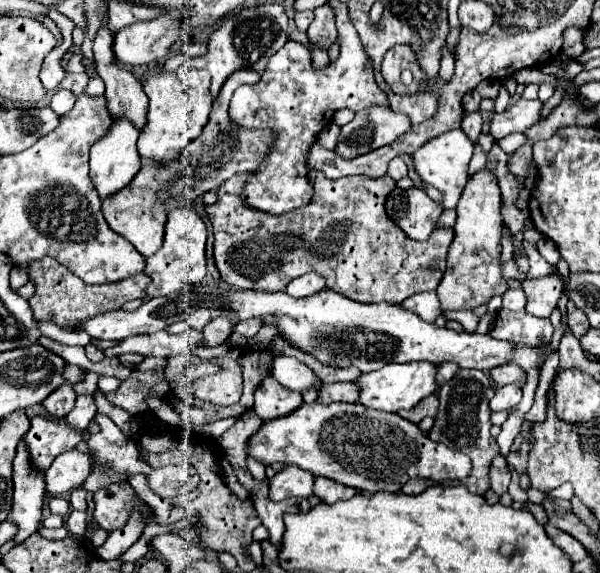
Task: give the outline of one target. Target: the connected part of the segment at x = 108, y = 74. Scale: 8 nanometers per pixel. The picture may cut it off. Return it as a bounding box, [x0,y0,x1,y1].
[93,26,147,128]

